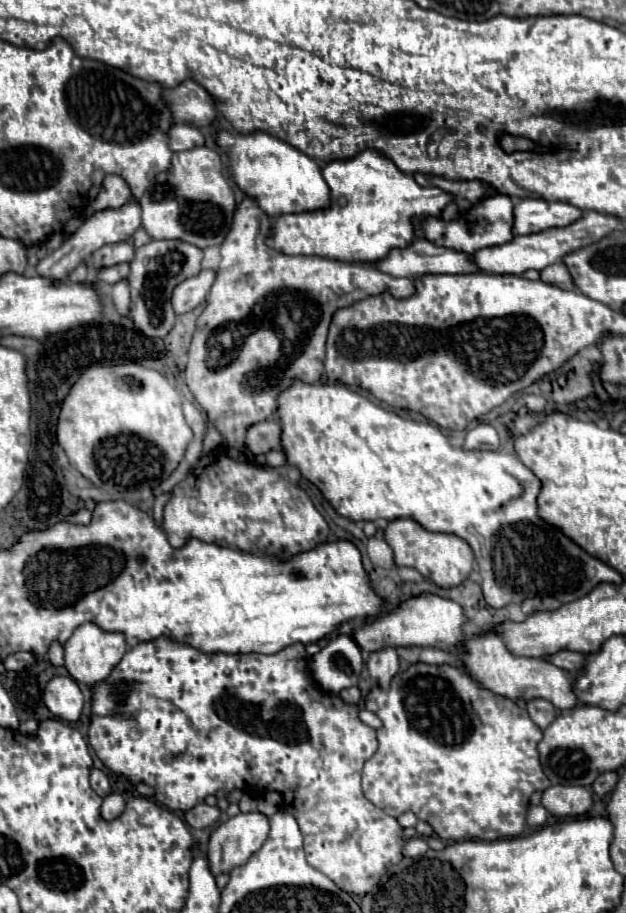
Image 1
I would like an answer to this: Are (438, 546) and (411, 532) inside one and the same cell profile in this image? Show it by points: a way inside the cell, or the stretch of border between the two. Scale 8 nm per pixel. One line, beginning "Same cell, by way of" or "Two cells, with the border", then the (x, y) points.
Same cell, by way of (435, 539)

